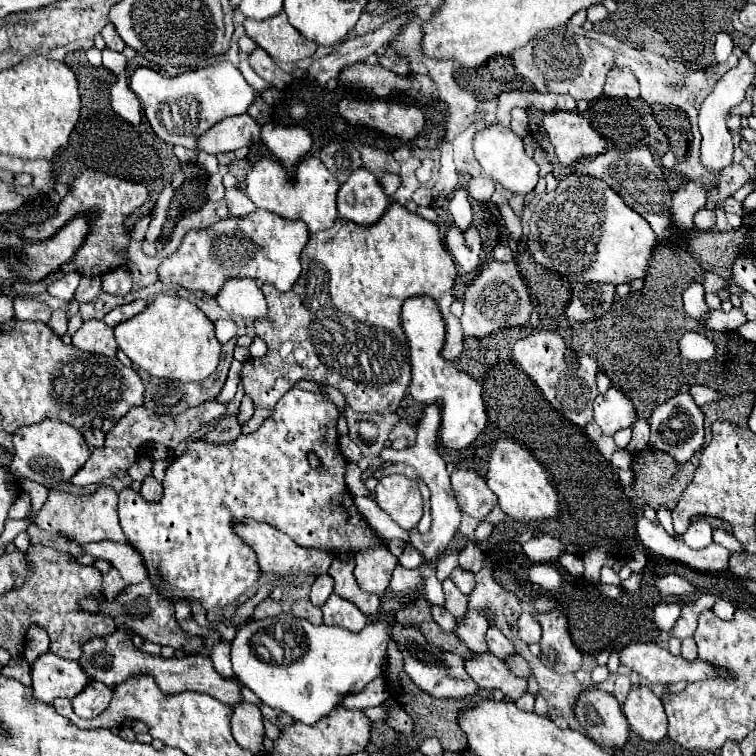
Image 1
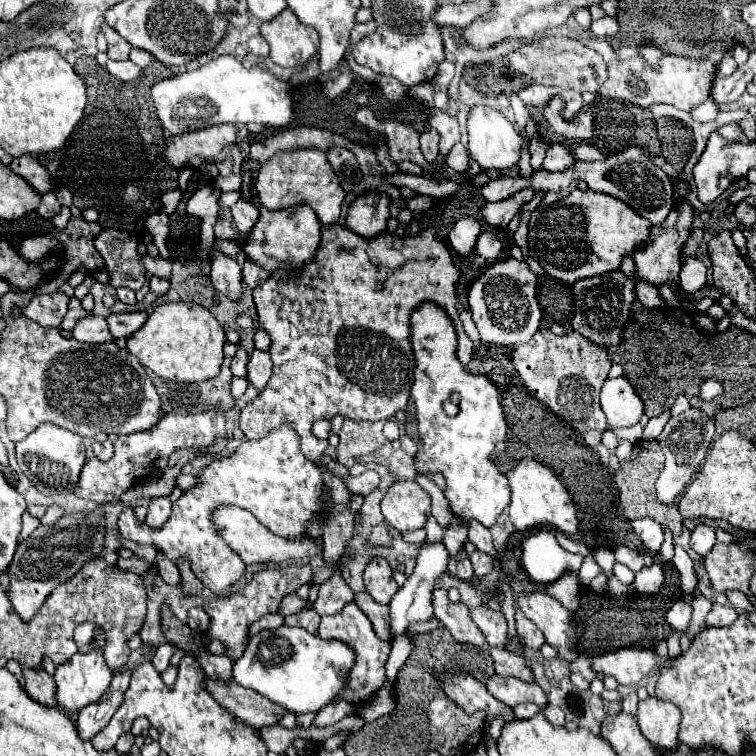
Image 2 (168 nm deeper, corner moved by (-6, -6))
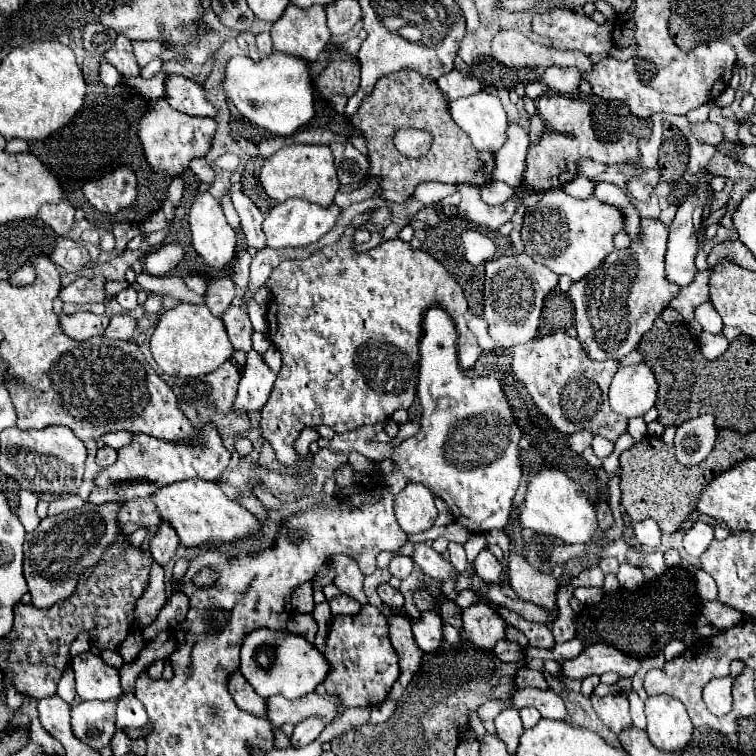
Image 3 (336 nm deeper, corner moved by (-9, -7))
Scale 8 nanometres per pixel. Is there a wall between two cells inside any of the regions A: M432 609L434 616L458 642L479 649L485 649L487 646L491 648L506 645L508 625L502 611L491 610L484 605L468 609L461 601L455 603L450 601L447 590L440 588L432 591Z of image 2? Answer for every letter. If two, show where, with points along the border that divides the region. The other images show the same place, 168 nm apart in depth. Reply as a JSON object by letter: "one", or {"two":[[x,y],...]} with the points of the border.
{"A":{"two":[[469,609],[469,617],[480,630],[487,645]]}}

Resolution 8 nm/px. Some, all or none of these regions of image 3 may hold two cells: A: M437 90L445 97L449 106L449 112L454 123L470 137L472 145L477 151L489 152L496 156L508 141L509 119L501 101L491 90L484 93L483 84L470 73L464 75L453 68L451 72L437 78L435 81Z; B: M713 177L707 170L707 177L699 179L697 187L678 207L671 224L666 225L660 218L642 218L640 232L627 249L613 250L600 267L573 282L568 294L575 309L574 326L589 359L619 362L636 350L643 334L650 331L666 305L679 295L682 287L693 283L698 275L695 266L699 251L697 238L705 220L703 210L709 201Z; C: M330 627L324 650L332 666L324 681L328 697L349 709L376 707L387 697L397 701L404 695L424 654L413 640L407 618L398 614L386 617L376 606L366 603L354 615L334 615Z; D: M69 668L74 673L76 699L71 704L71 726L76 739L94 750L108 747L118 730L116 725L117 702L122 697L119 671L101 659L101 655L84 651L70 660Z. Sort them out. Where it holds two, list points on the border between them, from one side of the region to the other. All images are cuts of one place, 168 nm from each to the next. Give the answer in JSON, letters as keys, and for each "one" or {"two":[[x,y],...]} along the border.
{"A":{"two":[[482,89],[456,98],[448,103]]},"B":{"two":[[670,224],[664,254],[665,276],[670,281],[682,286]]},"C":{"two":[[385,616],[387,635],[399,665],[398,676],[390,686],[388,696]]},"D":{"two":[[76,699],[81,701],[117,700]]}}

